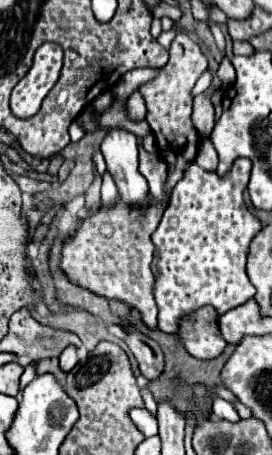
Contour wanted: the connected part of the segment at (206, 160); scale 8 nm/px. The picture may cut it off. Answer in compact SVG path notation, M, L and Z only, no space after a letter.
M205 138L201 144L199 144L199 152L197 152L197 164L201 168L207 168L207 170L215 170L215 160L217 160L217 152L211 144L209 138Z

